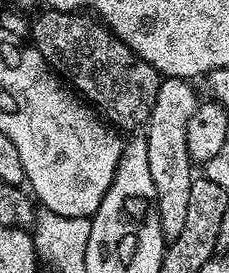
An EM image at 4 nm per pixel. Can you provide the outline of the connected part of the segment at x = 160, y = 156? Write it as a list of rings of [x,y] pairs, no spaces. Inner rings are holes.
[[[164,77],[150,111],[150,119],[143,134],[146,139],[146,159],[150,163],[150,175],[154,179],[154,195],[158,203],[158,219],[162,223],[165,242],[176,241],[190,204],[190,183],[194,176],[194,162],[186,147],[186,127],[190,127],[190,115],[198,104],[196,89],[191,80],[182,77]]]

